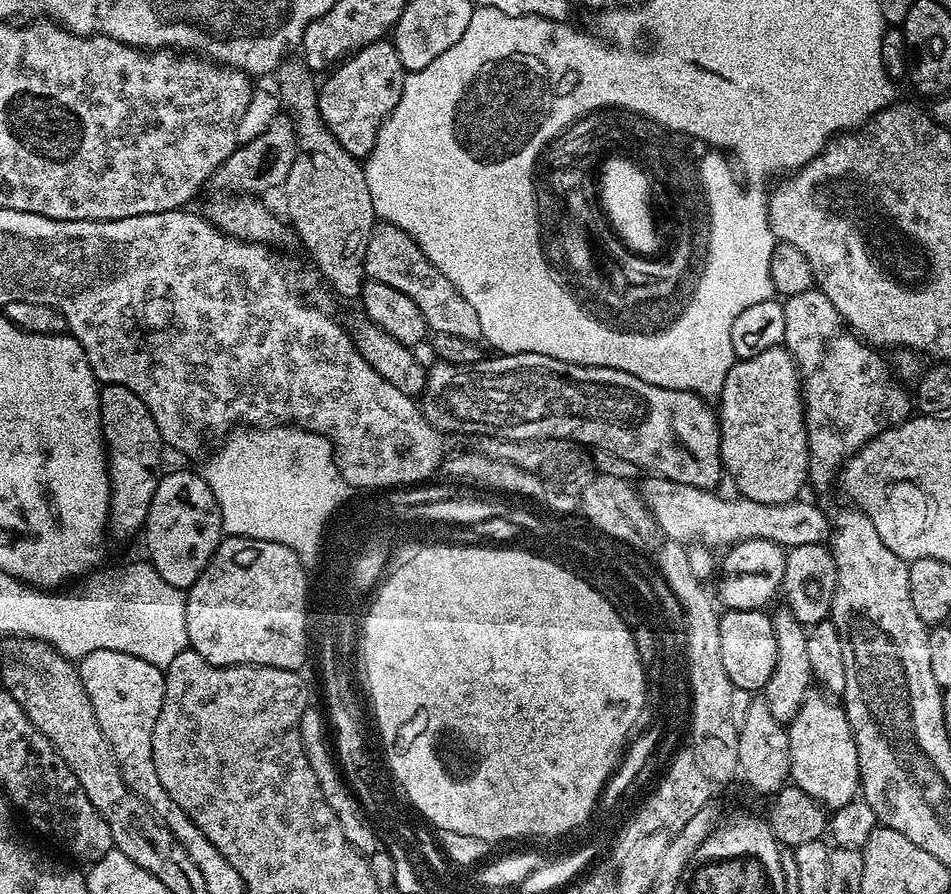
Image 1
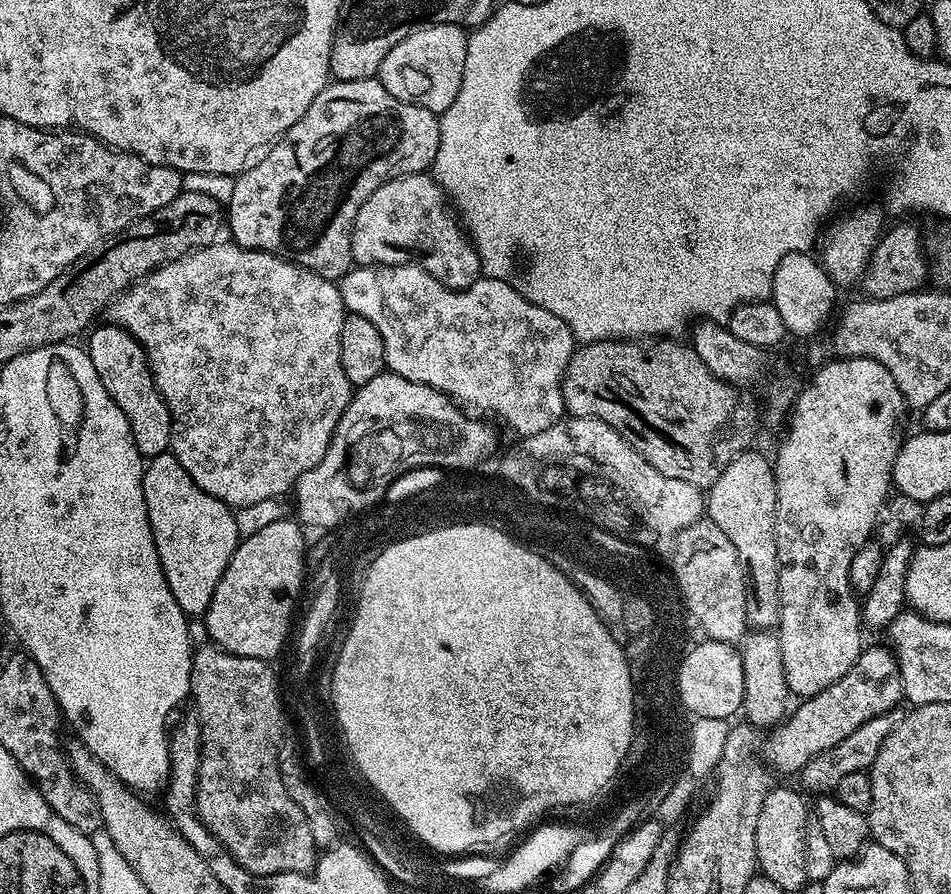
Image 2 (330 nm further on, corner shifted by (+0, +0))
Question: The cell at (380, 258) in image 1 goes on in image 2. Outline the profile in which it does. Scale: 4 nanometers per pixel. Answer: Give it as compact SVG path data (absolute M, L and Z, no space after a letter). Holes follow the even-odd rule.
M428 172L399 176L374 190L352 227L352 258L357 265L418 262L442 286L463 292L481 279L476 247L468 239L439 182Z

